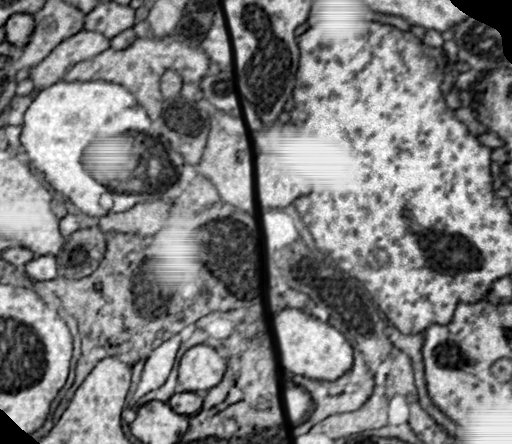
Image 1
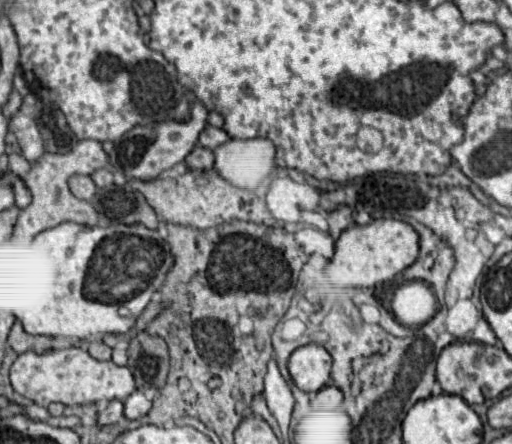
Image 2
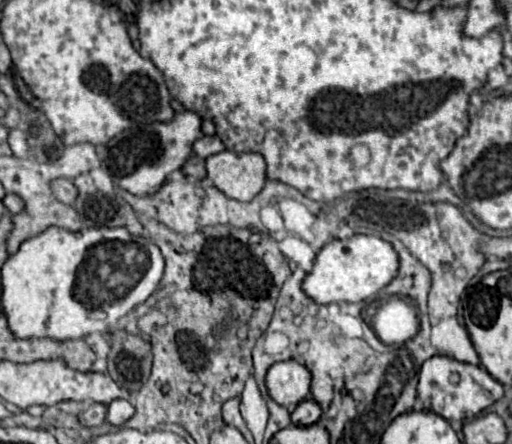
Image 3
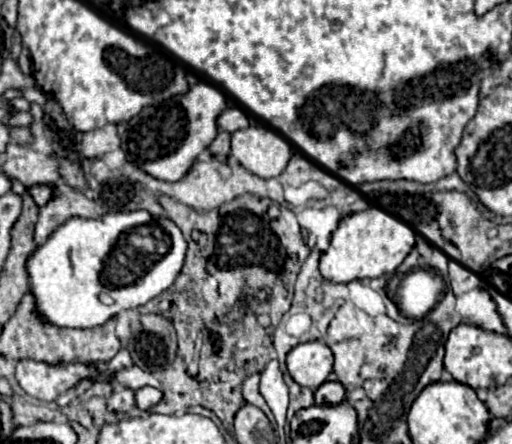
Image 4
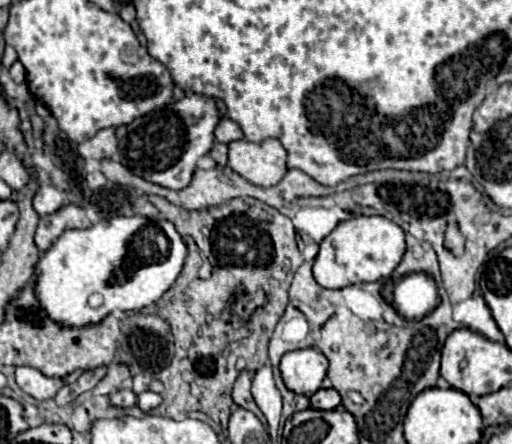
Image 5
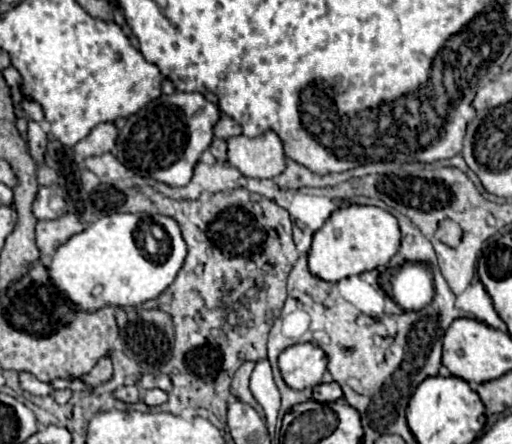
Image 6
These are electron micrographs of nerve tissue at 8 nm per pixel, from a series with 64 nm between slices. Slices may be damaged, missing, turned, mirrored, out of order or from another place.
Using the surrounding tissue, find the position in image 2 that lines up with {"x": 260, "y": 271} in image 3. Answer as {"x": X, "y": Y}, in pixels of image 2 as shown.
{"x": 276, "y": 258}

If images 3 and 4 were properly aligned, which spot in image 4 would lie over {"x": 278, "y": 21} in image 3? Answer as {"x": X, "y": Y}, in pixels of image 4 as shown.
{"x": 278, "y": 19}

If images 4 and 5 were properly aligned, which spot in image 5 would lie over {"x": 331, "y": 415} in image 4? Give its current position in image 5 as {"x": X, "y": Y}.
{"x": 327, "y": 421}

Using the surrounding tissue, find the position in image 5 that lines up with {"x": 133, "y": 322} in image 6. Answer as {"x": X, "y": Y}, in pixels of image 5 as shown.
{"x": 134, "y": 323}

